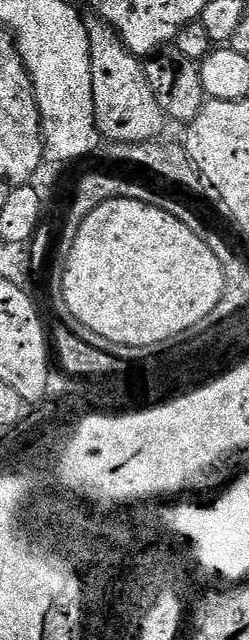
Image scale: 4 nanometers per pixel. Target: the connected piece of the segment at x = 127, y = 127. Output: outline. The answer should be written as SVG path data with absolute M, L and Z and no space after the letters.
M85 16L84 26L90 39L90 79L99 136L104 141L128 144L159 137L165 132L166 116L150 89L141 58L125 47L114 26L99 17Z

